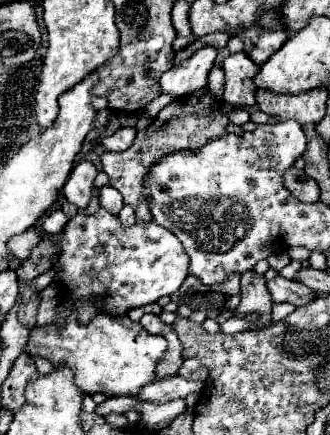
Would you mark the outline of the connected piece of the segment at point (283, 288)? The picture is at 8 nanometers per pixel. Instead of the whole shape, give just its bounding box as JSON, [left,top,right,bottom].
[266,274,312,306]

